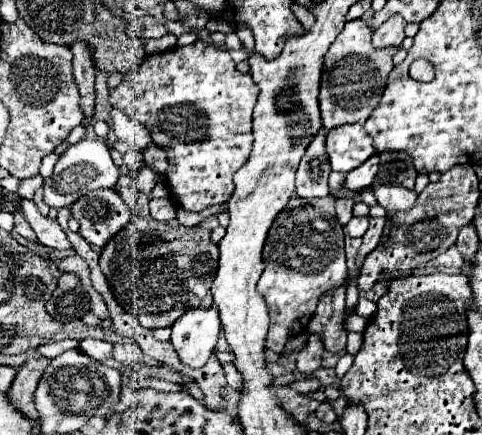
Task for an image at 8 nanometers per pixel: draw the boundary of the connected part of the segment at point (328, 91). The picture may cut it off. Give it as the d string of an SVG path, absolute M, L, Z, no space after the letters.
M363 19L349 21L331 45L331 51L325 55L325 71L319 93L321 119L325 129L341 127L347 123L365 123L383 95L385 79L393 69L391 57L397 49L389 47L389 51L377 51L371 45L371 35L373 31Z

